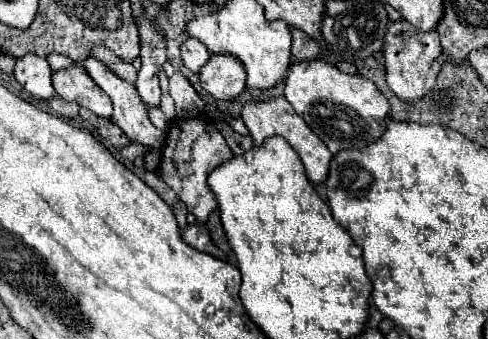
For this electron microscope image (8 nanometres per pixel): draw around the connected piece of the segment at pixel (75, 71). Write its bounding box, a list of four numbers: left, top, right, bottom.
[52,63,112,119]

